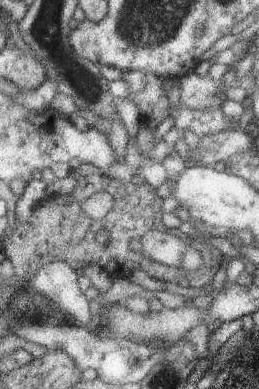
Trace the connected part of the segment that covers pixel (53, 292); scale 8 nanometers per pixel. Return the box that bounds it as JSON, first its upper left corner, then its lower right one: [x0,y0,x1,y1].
[27,262,91,325]

